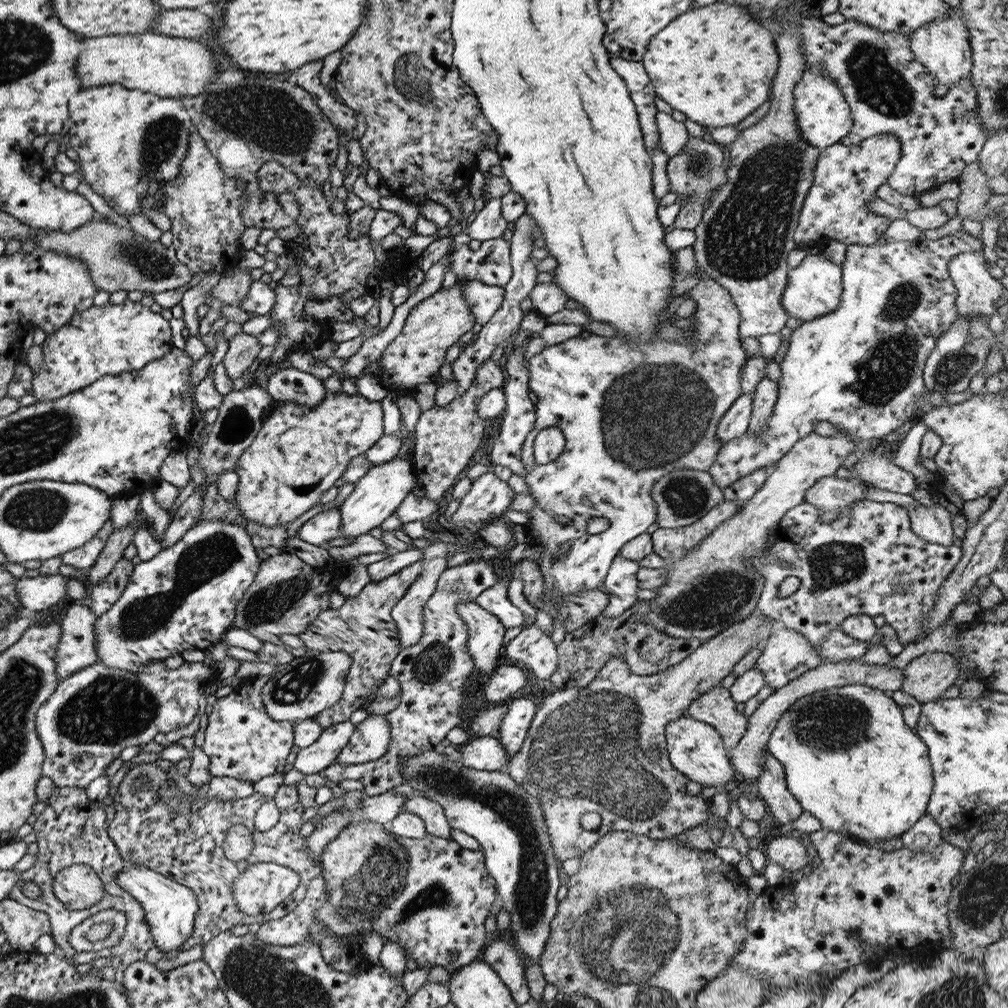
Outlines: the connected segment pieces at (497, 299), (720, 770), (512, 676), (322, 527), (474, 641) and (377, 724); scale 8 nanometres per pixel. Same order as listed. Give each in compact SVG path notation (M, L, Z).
M476 280L465 282L464 294L478 324L486 324L492 315L502 306L505 297L505 288L488 286Z
M686 714L672 719L666 725L665 739L667 740L667 753L672 764L682 774L685 774L686 778L702 784L703 788L722 785L725 791L731 787L729 780L734 777L735 769L730 765L728 750L723 745L723 738L713 726Z
M502 665L488 678L481 697L488 704L510 702L512 694L518 692L529 680L526 671L516 665Z
M330 509L309 519L298 531L297 538L314 546L324 546L334 538L341 537L341 512Z
M476 602L457 604L457 614L468 626L469 653L474 669L490 674L496 668L506 629L496 615L484 611Z
M369 714L355 726L348 744L334 763L360 764L379 759L387 750L391 739L391 726L386 715Z

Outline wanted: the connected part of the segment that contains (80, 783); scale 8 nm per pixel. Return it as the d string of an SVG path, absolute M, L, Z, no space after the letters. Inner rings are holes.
M165 660L150 661L143 671L120 670L96 661L82 670L70 673L59 682L56 691L42 704L36 715L36 730L45 750L42 774L51 778L57 787L87 788L92 780L104 776L112 761L120 757L126 746L141 746L154 740L160 732L186 728L198 713L200 697L215 681L211 667L204 662L184 663L175 670L166 667Z

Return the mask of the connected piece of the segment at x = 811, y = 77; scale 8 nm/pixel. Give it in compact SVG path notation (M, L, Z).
M814 65L804 71L803 78L794 89L794 112L796 124L801 130L800 136L808 142L808 146L820 150L839 144L853 127L852 112L840 88L832 82L832 78L828 78L824 69Z

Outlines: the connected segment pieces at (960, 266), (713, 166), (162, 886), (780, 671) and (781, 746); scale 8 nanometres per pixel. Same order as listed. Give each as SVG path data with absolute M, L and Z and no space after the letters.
M967 251L953 256L948 269L957 288L957 318L990 318L1004 287L986 268L983 253Z
M689 134L686 149L668 161L667 175L670 190L682 194L680 213L671 229L695 230L698 227L709 198L727 181L726 151L723 146L714 143L707 136L696 138Z
M127 863L116 875L116 883L133 896L145 910L155 947L171 956L180 952L180 945L192 934L198 910L197 896L187 886L138 863Z
M777 627L761 647L762 654L754 667L763 670L766 685L774 690L823 663L807 638L790 628Z
M862 684L828 688L800 698L772 731L766 750L784 767L788 790L829 831L858 841L900 837L927 813L933 770L926 743L906 724L891 693Z

